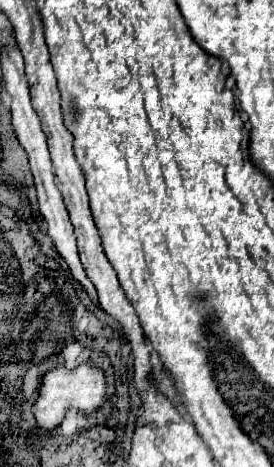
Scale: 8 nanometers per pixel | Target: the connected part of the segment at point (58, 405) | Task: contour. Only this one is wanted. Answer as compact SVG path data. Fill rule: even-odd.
M82 364L76 370L58 366L44 376L44 382L40 386L40 396L38 396L38 402L34 408L34 416L36 416L38 426L52 430L52 428L60 426L60 422L64 420L68 406L74 406L76 410L82 410L88 414L88 412L100 408L104 404L104 400L106 400L106 380L104 380L102 370L92 368L90 364Z

